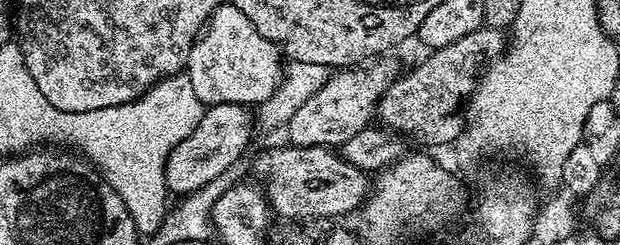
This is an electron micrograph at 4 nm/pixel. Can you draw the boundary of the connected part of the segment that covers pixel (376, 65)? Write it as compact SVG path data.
M375 60L358 68L343 68L313 93L285 125L286 141L292 146L326 146L340 148L357 132L369 126L387 90L395 83L397 69L387 60Z

